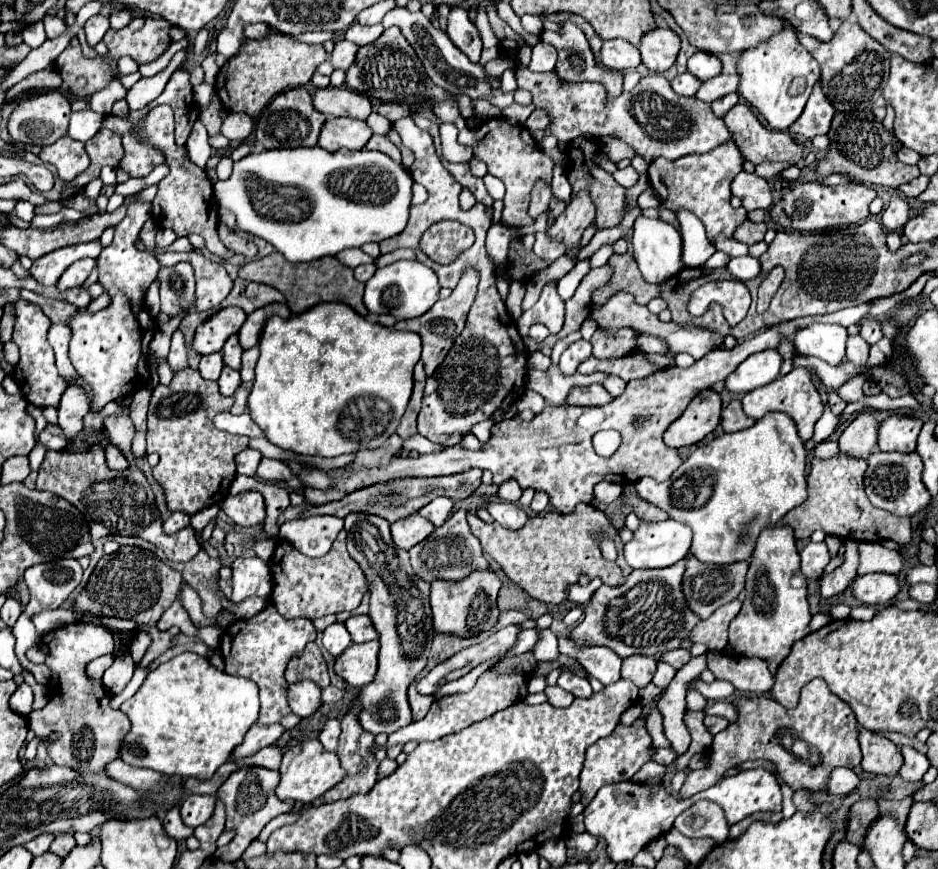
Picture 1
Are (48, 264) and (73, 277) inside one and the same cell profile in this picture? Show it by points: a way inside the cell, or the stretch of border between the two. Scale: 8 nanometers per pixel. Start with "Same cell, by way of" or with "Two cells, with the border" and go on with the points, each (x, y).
Two cells, with the border (56, 286), (61, 275), (73, 263), (86, 258), (96, 260)

